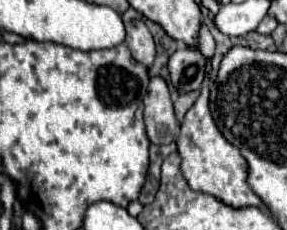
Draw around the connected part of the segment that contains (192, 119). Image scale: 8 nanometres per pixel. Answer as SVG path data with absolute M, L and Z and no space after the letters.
M200 23L200 37L198 37L198 45L200 51L204 53L204 57L208 57L208 69L206 69L205 77L202 83L202 93L196 99L196 103L188 109L188 113L184 115L184 121L180 125L180 135L178 135L178 155L180 155L180 171L184 175L184 179L188 181L190 189L194 191L202 191L208 195L214 195L216 199L232 205L232 207L246 207L246 205L258 205L262 207L260 197L256 197L256 193L252 193L248 181L246 181L246 161L240 155L240 151L230 145L222 133L218 131L212 115L210 115L210 87L212 82L209 80L209 74L212 71L211 58L214 55L214 39L208 31L208 27L204 23Z

